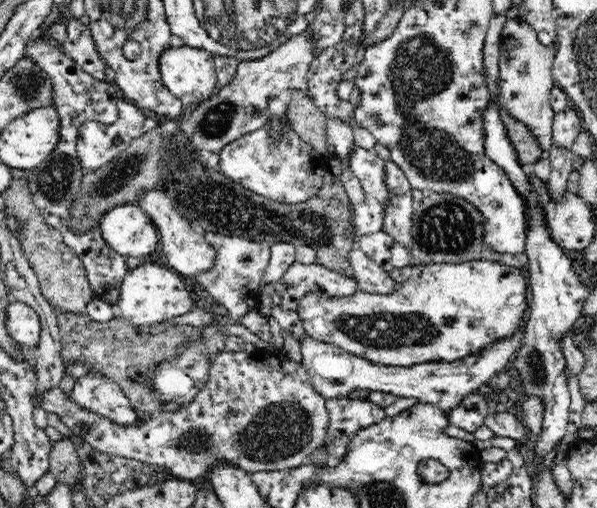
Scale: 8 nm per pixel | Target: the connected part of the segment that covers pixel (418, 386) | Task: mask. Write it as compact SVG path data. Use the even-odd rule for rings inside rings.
M521 325L509 338L489 344L483 351L464 359L453 361L433 361L431 363L414 364L412 367L389 367L373 364L360 356L343 351L331 343L321 342L309 335L299 339L302 354L301 364L309 373L311 385L318 395L326 400L349 397L354 390L369 392L385 392L386 395L413 398L419 403L437 406L443 412L451 412L459 408L461 402L477 389L488 383L497 372L501 372L511 356L520 348L525 334Z

